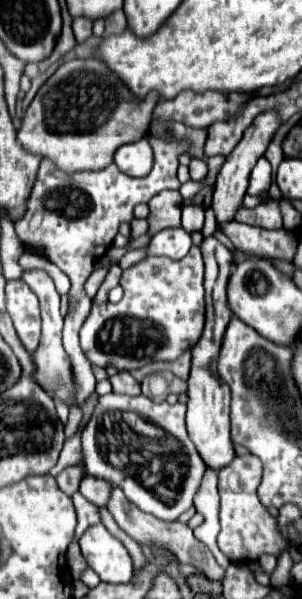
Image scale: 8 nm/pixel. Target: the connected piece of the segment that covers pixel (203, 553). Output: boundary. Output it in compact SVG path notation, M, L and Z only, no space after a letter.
M111 483L111 497L109 497L109 503L107 503L107 511L115 517L117 525L119 525L127 535L131 535L139 545L143 545L143 543L159 543L159 547L167 547L169 551L175 551L175 555L177 555L177 559L179 559L181 563L189 563L189 565L193 565L199 573L205 573L205 577L217 579L217 581L223 579L223 569L217 565L213 553L193 535L193 529L191 529L189 525L183 525L183 523L179 523L179 521L173 521L173 523L159 521L159 519L155 519L153 515L143 513L143 511L141 511L139 507L135 507L135 505L125 497L125 493L123 493L117 485L113 485L113 483Z

